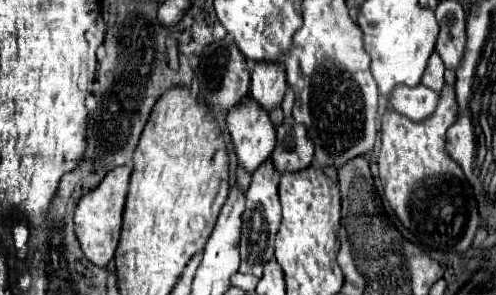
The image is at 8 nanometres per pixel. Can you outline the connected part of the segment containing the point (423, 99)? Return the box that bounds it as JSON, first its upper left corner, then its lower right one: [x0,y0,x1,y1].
[389,84,439,122]

